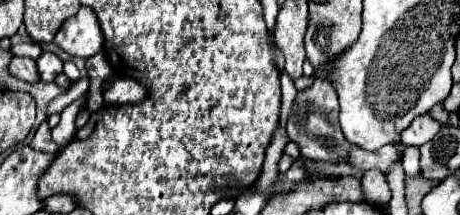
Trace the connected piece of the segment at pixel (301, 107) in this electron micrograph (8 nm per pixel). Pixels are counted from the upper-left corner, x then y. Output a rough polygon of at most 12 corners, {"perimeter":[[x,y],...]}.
{"perimeter":[[315,82],[297,94],[287,136],[303,158],[343,162],[337,92]]}

